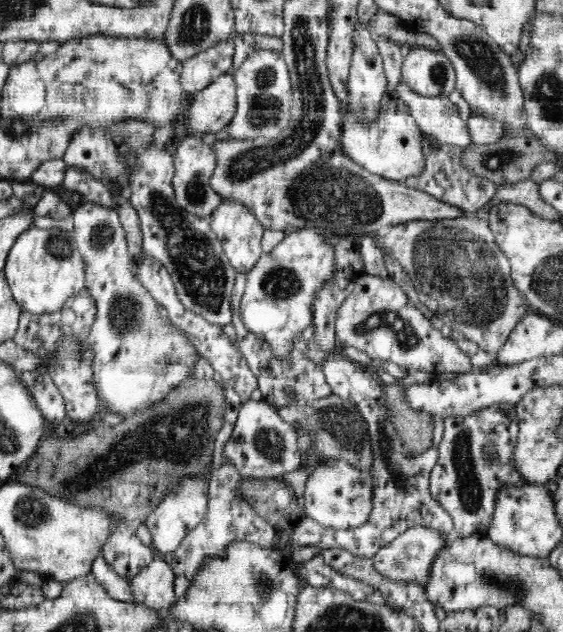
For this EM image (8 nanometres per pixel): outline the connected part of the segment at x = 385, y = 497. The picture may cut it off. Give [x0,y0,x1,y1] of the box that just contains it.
[291,344,453,558]

